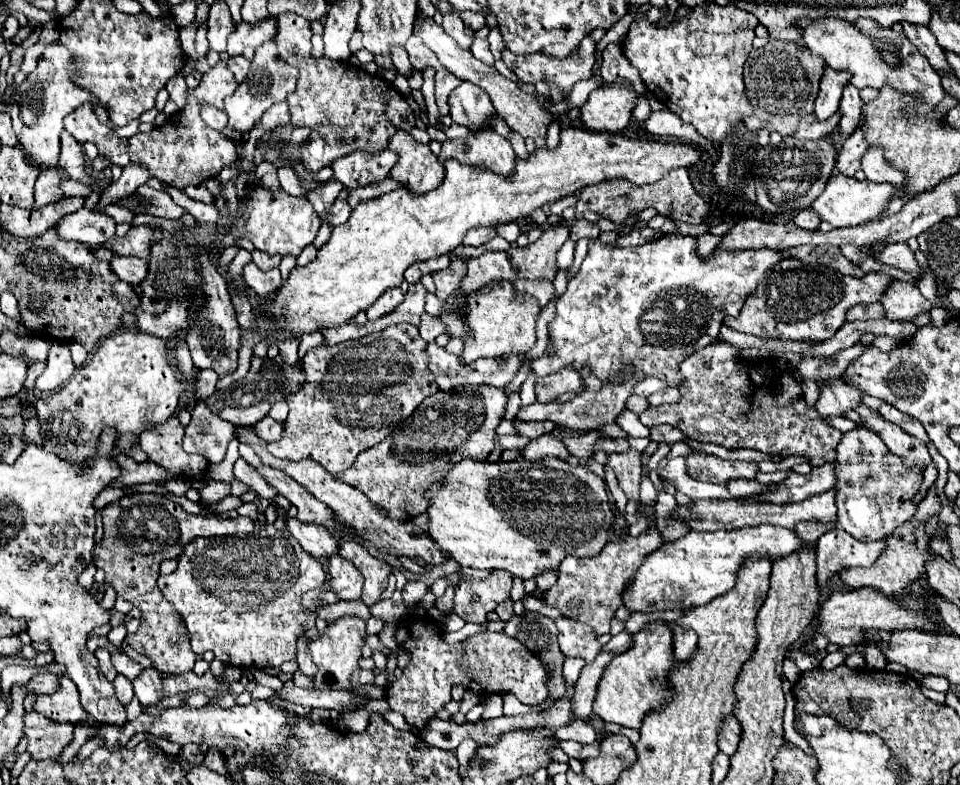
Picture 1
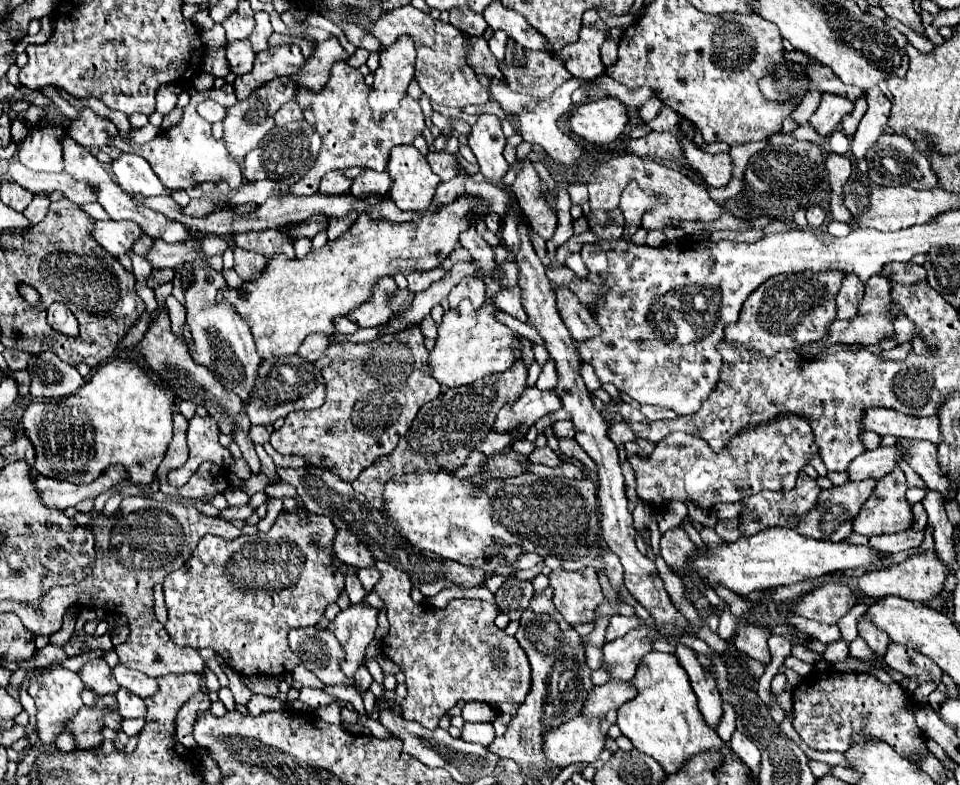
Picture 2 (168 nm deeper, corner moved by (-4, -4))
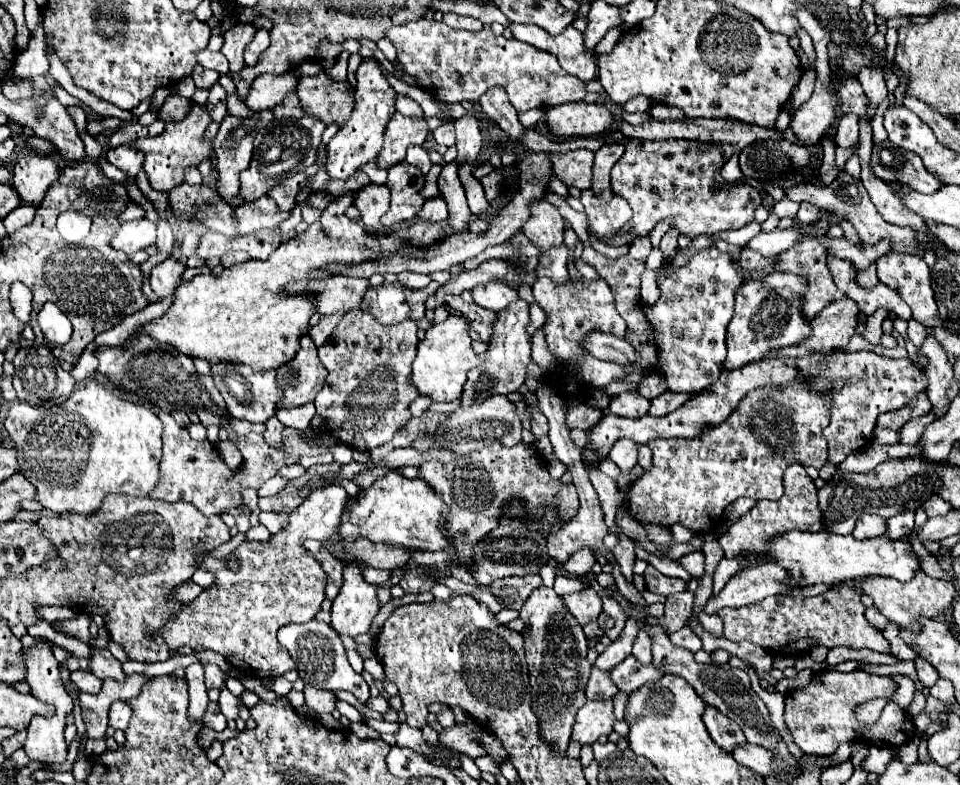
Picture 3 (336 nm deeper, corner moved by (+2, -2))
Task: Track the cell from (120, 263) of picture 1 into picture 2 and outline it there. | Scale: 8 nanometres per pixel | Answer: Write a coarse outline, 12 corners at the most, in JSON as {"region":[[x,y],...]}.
{"region":[[154,269],[148,275],[148,287],[172,281],[172,269]]}

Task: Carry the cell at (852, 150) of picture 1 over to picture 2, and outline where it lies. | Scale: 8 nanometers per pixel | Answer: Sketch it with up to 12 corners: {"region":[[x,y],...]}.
{"region":[[878,87],[866,91],[868,111],[852,137],[854,161],[864,159],[890,115]]}

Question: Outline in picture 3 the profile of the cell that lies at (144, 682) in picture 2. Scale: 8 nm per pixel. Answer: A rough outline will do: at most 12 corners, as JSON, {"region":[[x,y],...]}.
{"region":[[92,647],[90,671],[98,679],[124,681],[122,663],[108,649]]}

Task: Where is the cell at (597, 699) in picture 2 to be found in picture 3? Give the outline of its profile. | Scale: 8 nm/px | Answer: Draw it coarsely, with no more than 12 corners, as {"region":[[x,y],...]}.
{"region":[[628,655],[612,671],[620,691],[632,693],[664,677],[658,667]]}

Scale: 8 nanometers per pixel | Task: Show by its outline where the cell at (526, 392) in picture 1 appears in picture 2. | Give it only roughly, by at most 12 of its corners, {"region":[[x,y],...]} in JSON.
{"region":[[552,359],[542,367],[536,387],[556,387],[556,367]]}

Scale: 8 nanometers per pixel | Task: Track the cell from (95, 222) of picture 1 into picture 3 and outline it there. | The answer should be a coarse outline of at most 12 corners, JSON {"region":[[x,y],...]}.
{"region":[[122,223],[112,247],[126,255],[154,245],[154,223]]}

